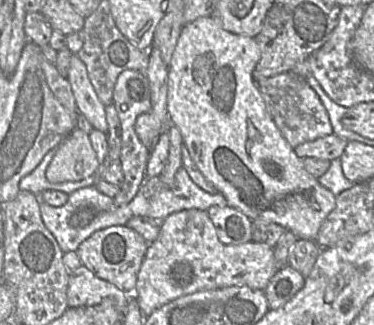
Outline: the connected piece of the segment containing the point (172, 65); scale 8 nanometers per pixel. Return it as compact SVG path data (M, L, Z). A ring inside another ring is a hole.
M211 17L198 18L193 22L184 24L168 65L167 107L169 122L172 126L177 127L181 133L183 144L187 147L193 162L203 177L225 197L227 206L239 210L250 220L278 224L294 233L298 239L315 242L323 221L335 207L336 195L322 186L318 178L315 178L306 171L303 165L303 159L295 154L294 149L285 140L273 122L266 109L258 85L253 79L253 71L259 58L260 49L254 38L228 32L220 27Z

